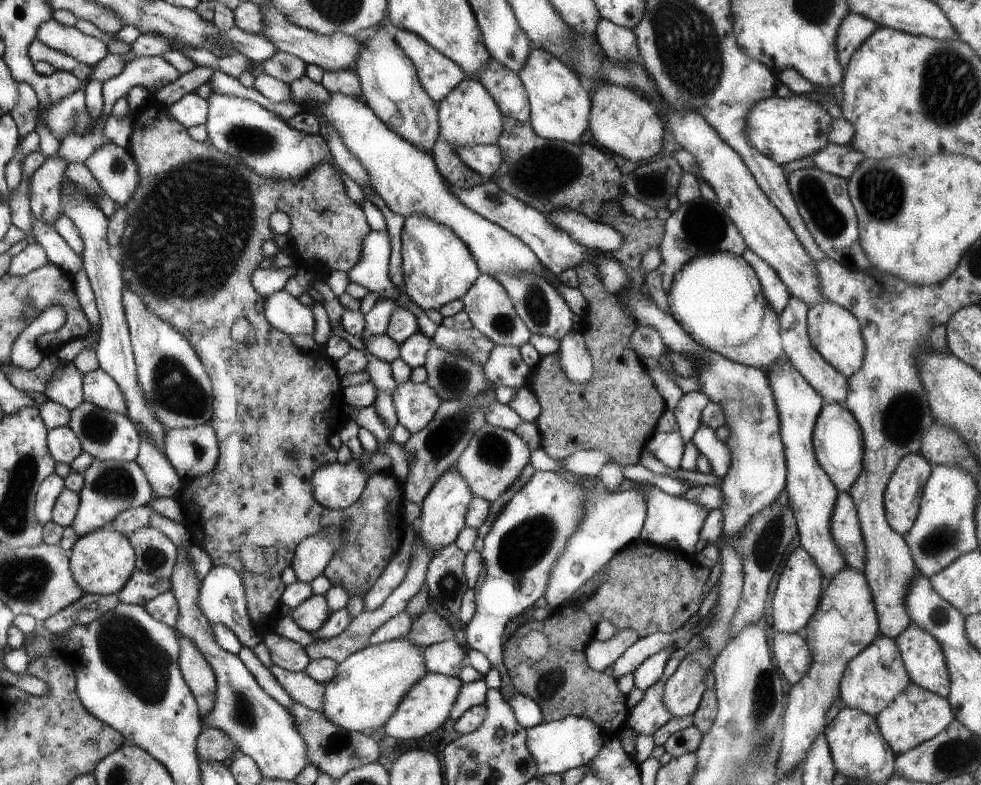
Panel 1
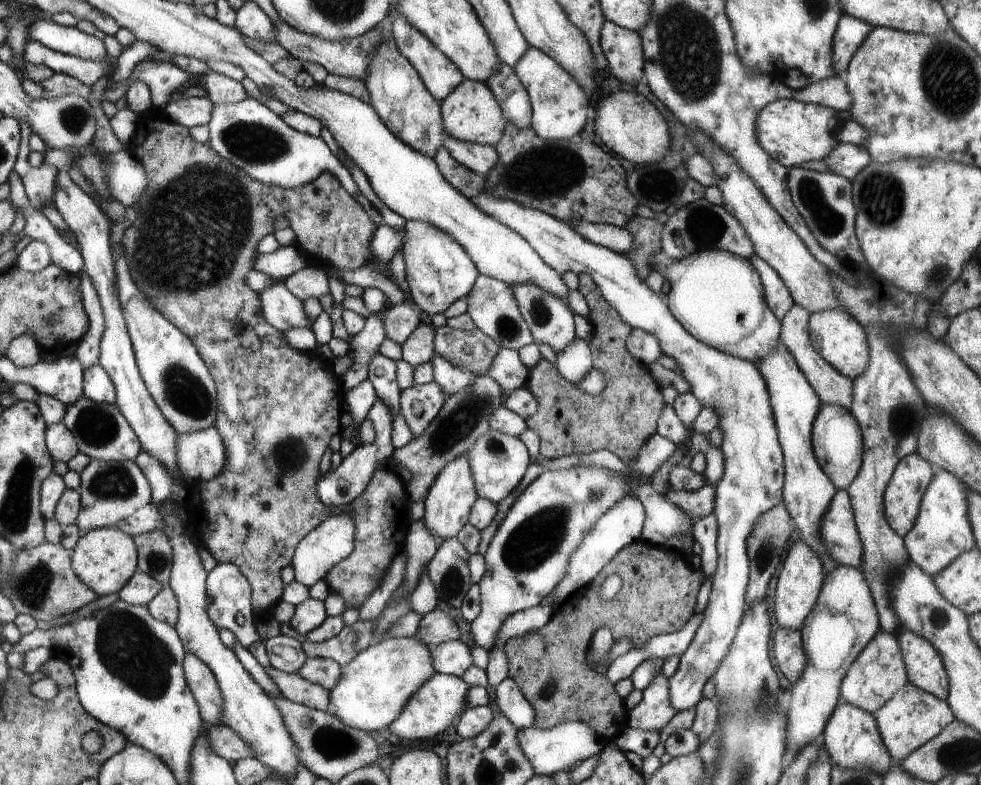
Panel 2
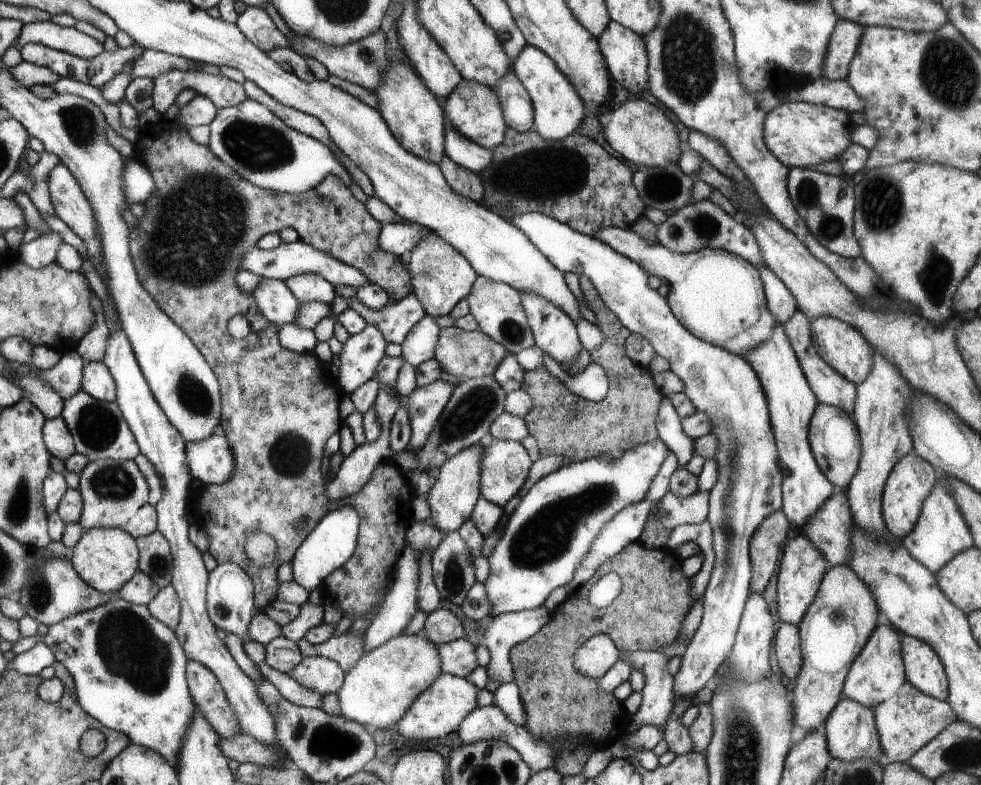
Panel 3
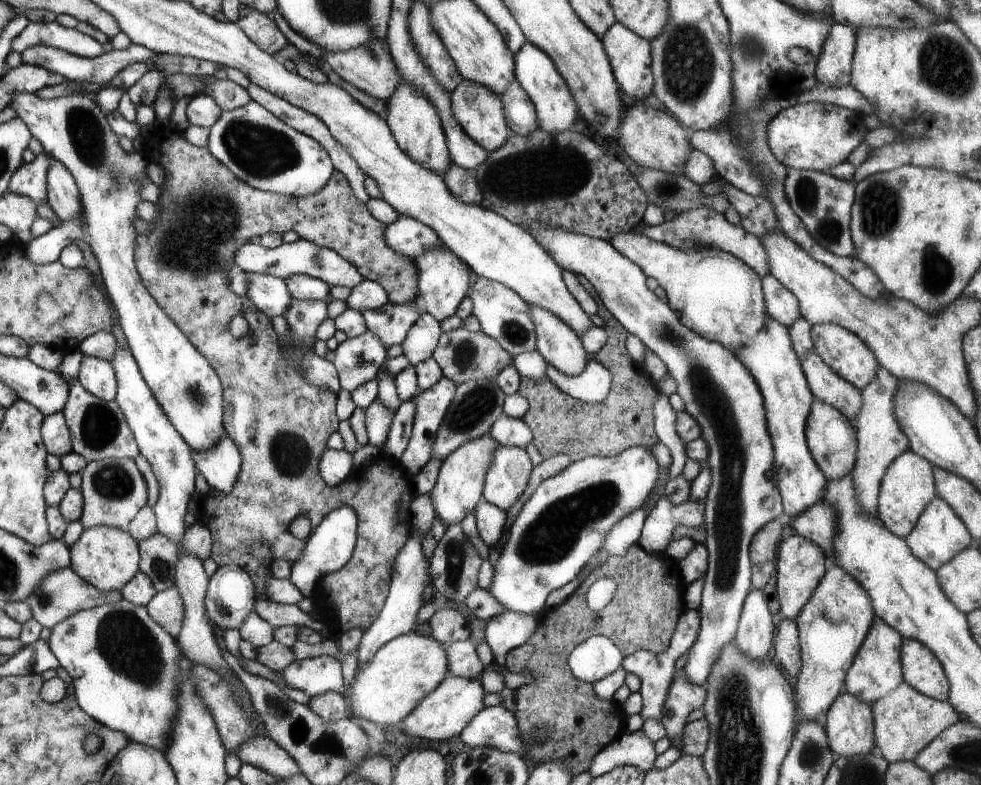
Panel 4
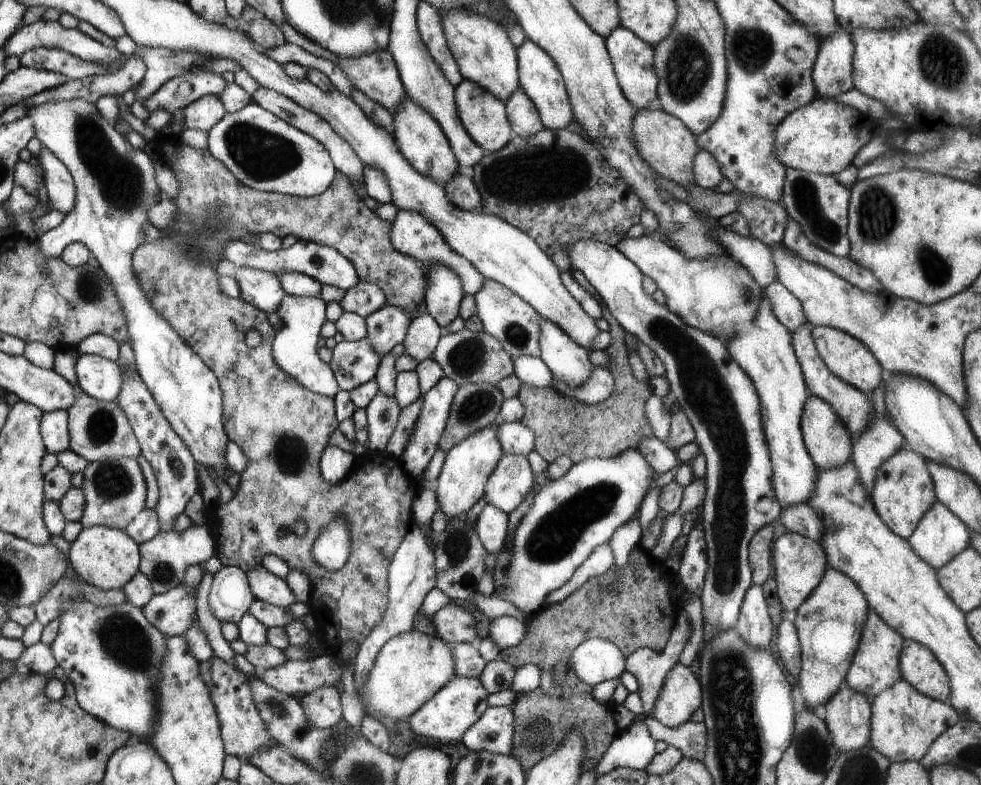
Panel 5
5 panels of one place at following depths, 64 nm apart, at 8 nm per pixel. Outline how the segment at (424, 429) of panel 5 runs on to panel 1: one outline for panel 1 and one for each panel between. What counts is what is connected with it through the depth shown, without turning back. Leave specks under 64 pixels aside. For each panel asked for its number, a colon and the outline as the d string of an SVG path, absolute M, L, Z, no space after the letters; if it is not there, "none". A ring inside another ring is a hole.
1: M407 380L403 384L397 384L397 388L393 390L395 418L411 434L423 430L431 422L439 406L441 398L433 388L429 388L429 384Z
2: M437 382L413 384L399 392L399 414L413 432L413 438L421 438L431 420L439 414L447 394Z
3: M437 380L429 386L415 388L403 400L405 406L409 408L409 422L411 422L409 448L419 452L427 444L429 434L431 434L433 426L437 424L437 418L441 416L453 390L455 390L453 384L449 384L445 380Z
4: M443 376L429 390L423 390L413 398L415 422L413 422L409 452L407 452L411 476L417 476L421 468L431 460L431 448L437 438L437 430L447 412L447 406L453 400L455 390L457 390L457 384L451 378Z

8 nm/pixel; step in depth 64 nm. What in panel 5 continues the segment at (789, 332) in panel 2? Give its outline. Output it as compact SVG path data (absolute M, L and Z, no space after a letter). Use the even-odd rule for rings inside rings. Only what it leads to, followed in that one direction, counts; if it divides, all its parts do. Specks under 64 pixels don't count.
M803 324L799 326L793 334L793 350L795 350L795 356L799 360L799 366L801 366L801 372L803 372L803 380L805 380L805 386L809 388L809 394L811 396L817 396L821 400L825 400L833 410L835 414L839 416L839 420L845 424L847 432L851 434L851 438L857 438L865 432L865 426L869 424L869 412L871 412L871 402L869 402L869 396L865 392L859 392L855 390L853 386L845 384L843 380L839 380L833 372L829 372L829 368L825 368L825 362L821 360L821 356L817 354L817 348L815 348L815 342L811 338L811 324Z

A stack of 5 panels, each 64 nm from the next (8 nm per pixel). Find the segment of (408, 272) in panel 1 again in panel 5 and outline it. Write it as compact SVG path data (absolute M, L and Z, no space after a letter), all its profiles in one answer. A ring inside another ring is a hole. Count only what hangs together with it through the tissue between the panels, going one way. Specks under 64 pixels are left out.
M427 264L429 276L425 276L425 312L445 330L453 328L459 320L459 304L463 300L463 286L459 276L441 264Z

